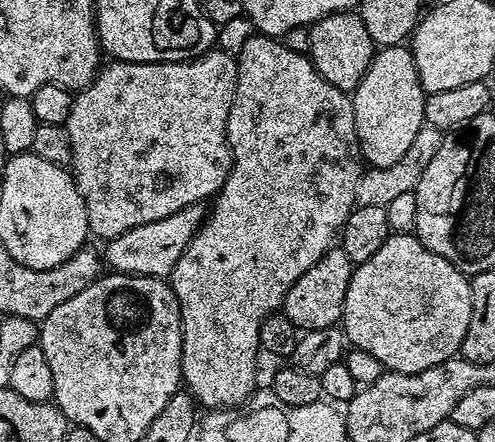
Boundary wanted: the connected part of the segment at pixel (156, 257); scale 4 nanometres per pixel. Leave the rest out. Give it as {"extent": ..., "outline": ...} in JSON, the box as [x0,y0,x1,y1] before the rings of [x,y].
{"extent":[110,204,209,277],"outline":[[[190,204],[169,218],[149,222],[145,226],[130,228],[125,234],[114,237],[111,244],[110,271],[124,276],[157,276],[170,277],[183,252],[191,245],[191,240],[198,234],[209,215],[203,204]]]}

